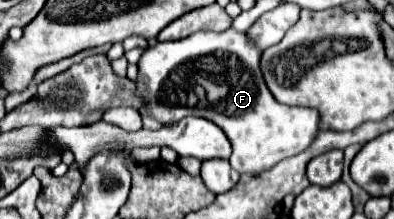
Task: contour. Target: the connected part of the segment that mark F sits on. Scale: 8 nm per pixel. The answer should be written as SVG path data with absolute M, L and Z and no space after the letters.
M227 29L223 33L199 31L179 41L165 41L145 47L137 63L139 73L135 79L135 95L143 101L143 107L139 109L143 129L159 129L165 125L173 125L189 115L205 117L217 123L229 137L233 145L233 155L229 159L231 167L239 173L249 175L267 171L279 161L305 151L313 143L313 137L317 137L319 133L319 111L309 107L289 107L277 103L271 91L265 87L259 69L259 57L261 51L257 51L251 45L245 33L237 33L235 29Z

